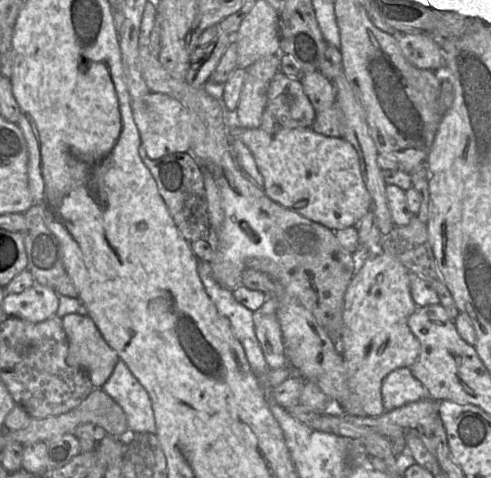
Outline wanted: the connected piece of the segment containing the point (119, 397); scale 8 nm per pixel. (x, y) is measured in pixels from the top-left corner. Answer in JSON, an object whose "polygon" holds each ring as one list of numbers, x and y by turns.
{"polygon":[[121,359,117,362,101,389,123,409,127,418,128,434,155,434,155,418,150,397,125,362]]}

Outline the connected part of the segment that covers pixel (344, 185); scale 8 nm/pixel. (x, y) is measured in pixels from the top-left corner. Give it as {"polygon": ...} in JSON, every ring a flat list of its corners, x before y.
{"polygon":[[236,124,232,135,249,148,263,178,265,194,281,206,333,231,356,227,371,209,358,153,344,138,325,136,311,127,281,127,275,133,267,133,260,127,240,128]]}

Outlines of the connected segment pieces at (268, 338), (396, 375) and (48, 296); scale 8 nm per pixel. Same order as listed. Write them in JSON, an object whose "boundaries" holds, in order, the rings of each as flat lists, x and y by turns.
{"boundaries":[[[254,311,253,314,255,334,268,368,280,369,286,367,283,335,276,313]],[[407,367,398,368,387,375,382,384,381,396,385,412,430,398,426,388]],[[34,284,20,294,7,294,3,310,8,317,39,323,56,316,59,299,55,289]]]}

